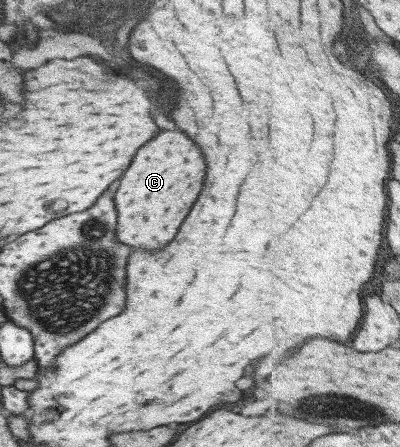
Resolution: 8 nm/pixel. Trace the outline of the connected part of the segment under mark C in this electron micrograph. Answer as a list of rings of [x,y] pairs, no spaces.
[[[159,132],[137,150],[115,190],[115,236],[133,250],[161,250],[174,236],[203,186],[205,162],[185,134]]]

